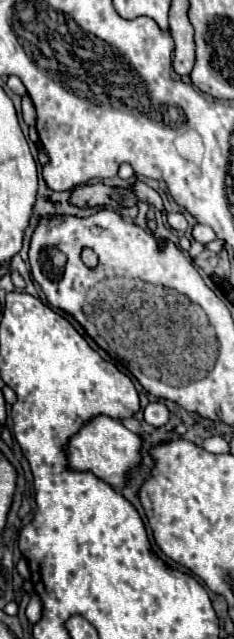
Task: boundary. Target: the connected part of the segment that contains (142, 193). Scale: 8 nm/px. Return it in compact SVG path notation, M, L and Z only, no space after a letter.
M135 182L133 186L131 186L131 192L141 200L141 202L147 202L147 204L153 204L159 212L163 212L163 202L161 202L161 196L153 190L153 188L149 188L145 182Z

